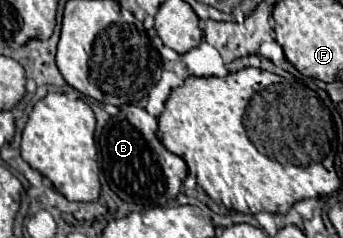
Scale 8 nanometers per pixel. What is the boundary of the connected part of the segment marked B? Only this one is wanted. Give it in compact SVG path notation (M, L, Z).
M127 105L121 107L119 115L111 117L101 131L99 151L103 173L109 187L127 203L137 203L143 207L169 205L187 177L187 165L181 157L169 153L157 139L157 119L145 109Z

